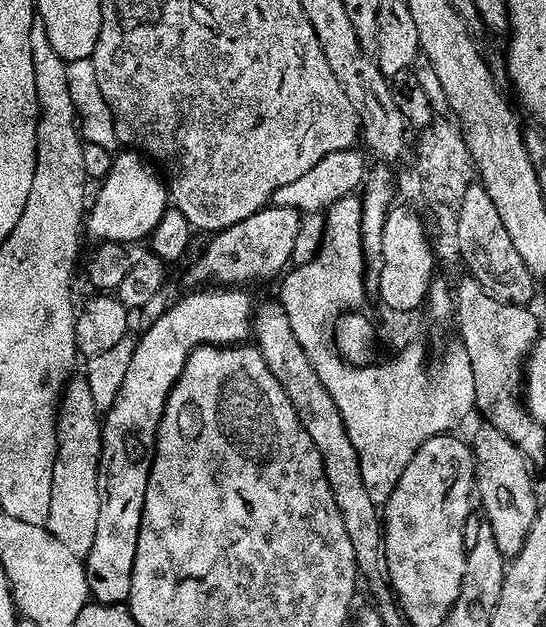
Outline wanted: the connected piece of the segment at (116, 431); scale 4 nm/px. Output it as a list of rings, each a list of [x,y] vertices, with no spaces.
[[[215,287],[212,293],[195,293],[175,305],[164,317],[159,317],[151,325],[151,330],[142,338],[138,338],[133,355],[133,363],[129,363],[129,371],[125,375],[125,383],[121,383],[121,392],[117,395],[117,403],[106,410],[103,421],[103,454],[99,460],[99,490],[101,491],[101,519],[97,519],[97,539],[93,539],[93,547],[86,554],[90,596],[101,605],[121,605],[130,598],[133,583],[133,563],[137,559],[137,539],[143,522],[145,495],[149,487],[151,462],[155,452],[155,440],[159,438],[159,424],[167,406],[169,395],[178,383],[191,352],[204,345],[216,347],[235,347],[253,333],[253,308],[251,297],[239,287]]]

